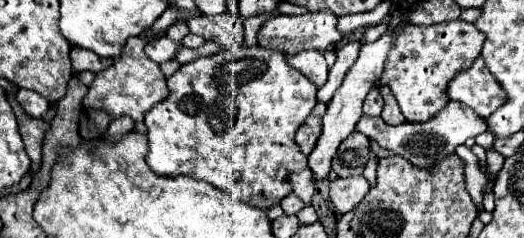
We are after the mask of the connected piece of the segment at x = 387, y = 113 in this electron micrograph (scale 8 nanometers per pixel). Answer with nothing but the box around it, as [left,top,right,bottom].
[381,84,405,124]

